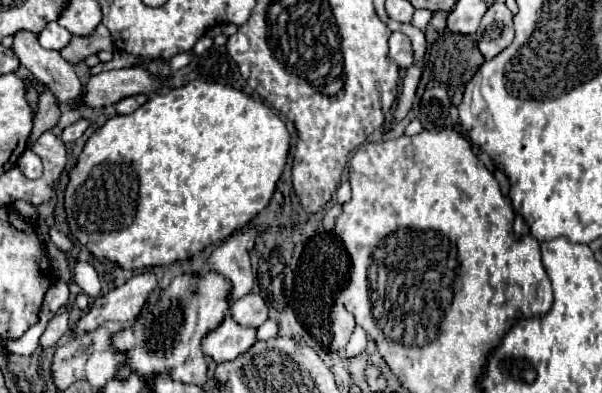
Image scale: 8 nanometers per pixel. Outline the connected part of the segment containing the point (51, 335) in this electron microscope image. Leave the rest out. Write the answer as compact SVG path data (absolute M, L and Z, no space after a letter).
M67 308L67 312L65 312L63 316L55 316L55 318L47 324L45 332L43 332L41 338L39 338L39 346L43 346L43 348L51 348L51 346L55 346L55 342L67 332L69 310L71 310L71 308Z

